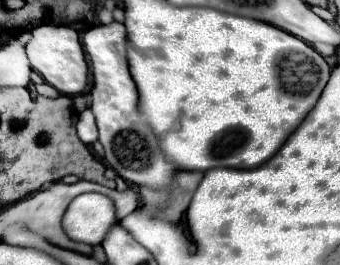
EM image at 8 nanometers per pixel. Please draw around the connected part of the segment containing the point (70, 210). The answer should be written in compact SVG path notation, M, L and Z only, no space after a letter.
M83 193L71 201L63 217L63 229L73 241L99 245L117 223L115 203L101 193Z

